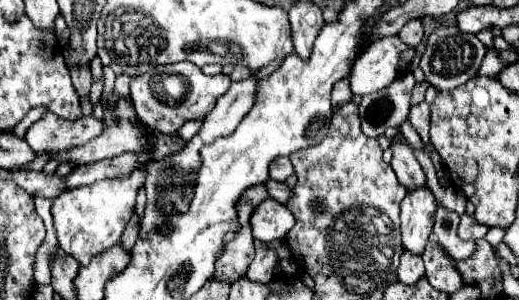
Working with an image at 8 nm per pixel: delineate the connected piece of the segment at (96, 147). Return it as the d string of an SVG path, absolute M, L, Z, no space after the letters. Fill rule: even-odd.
M103 96L103 108L105 108L105 124L107 130L97 136L95 140L89 140L83 146L75 146L69 150L61 150L55 154L49 154L51 160L57 162L75 162L75 164L91 164L95 160L113 158L123 152L137 150L141 146L141 128L135 124L135 108L129 100L121 98L117 104L117 114L121 116L121 122L115 124L113 116L107 108L105 96Z

